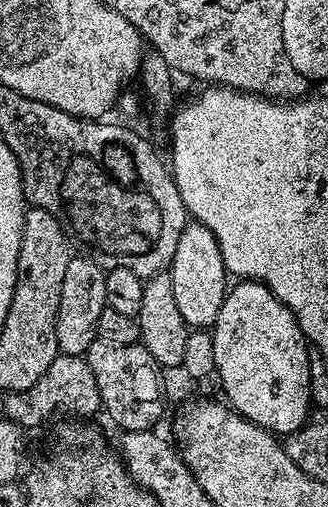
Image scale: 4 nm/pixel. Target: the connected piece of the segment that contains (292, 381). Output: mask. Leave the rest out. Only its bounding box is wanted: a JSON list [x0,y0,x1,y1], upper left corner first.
[212,280,312,435]

